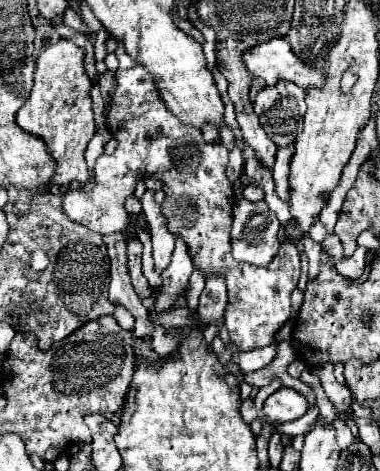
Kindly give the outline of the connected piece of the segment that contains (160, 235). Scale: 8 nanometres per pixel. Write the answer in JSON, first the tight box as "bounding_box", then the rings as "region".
{"bounding_box":[141,189,175,271],"region":[[[147,189],[141,197],[143,203],[143,211],[149,219],[151,225],[151,239],[153,239],[153,259],[155,259],[155,267],[161,271],[161,267],[167,267],[169,259],[171,259],[171,251],[175,247],[173,235],[167,229],[167,219],[163,215],[161,209],[153,209],[153,207],[161,207],[159,203],[155,203],[155,191]]]}

